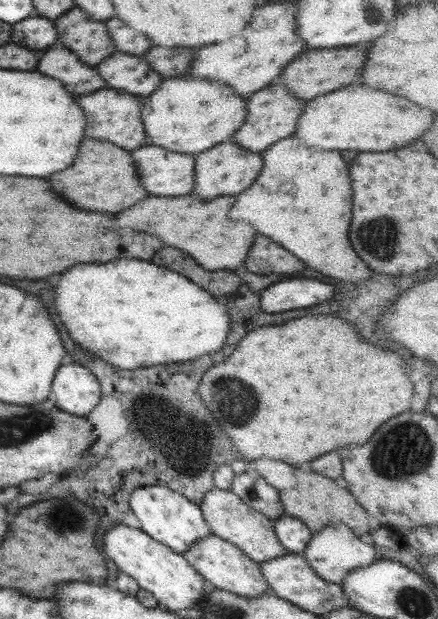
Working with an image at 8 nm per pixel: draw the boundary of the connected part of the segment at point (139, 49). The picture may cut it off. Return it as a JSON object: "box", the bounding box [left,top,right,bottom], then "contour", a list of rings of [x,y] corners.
{"box":[104,17,151,57],"contour":[[[116,17],[106,20],[104,23],[108,28],[115,49],[119,52],[142,57],[151,48],[150,39],[144,33],[130,29],[126,23],[118,21]]]}

